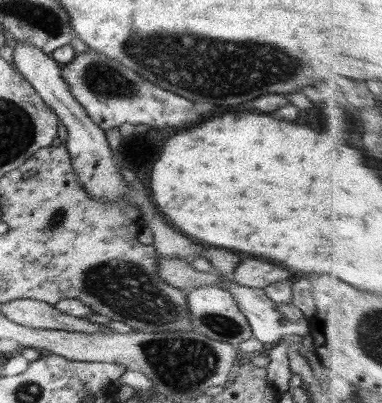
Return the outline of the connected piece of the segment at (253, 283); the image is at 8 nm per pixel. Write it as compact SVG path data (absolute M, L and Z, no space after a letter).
M252 258L244 259L241 262L242 264L234 269L231 278L242 286L263 289L273 282L280 282L288 278L288 272L278 266L272 266L260 260L252 260Z

